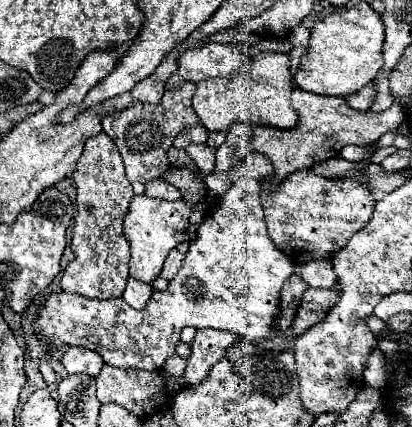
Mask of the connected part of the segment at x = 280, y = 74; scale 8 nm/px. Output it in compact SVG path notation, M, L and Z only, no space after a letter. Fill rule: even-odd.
M236 41L207 42L200 48L186 50L178 58L178 68L166 80L164 90L174 90L182 86L182 82L194 82L194 84L198 82L196 92L192 96L192 108L198 114L200 122L210 132L224 132L234 122L274 126L280 130L296 128L298 114L290 104L290 94L292 94L290 58L278 52L262 52L255 56L252 54L254 46L256 44L249 47L247 43Z

